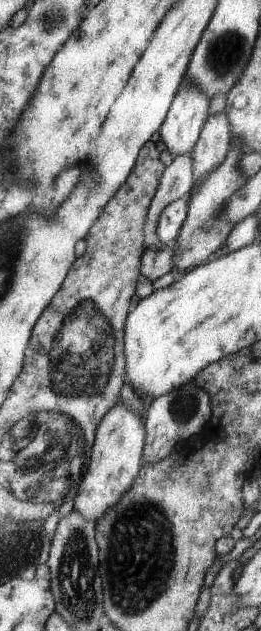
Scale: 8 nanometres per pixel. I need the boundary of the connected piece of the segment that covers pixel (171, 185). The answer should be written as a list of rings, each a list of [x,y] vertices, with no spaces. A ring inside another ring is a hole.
[[[191,153],[175,156],[173,163],[167,167],[162,175],[162,183],[158,188],[158,194],[151,203],[149,218],[146,224],[144,236],[145,248],[164,249],[165,244],[158,239],[157,225],[162,212],[176,200],[188,200],[194,187],[194,160]]]

